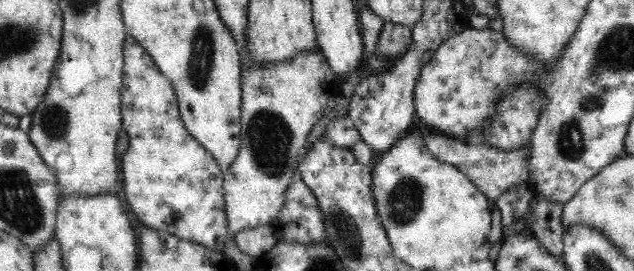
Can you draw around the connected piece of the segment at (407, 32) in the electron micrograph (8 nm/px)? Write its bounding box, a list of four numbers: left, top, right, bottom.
[377,21,412,59]

